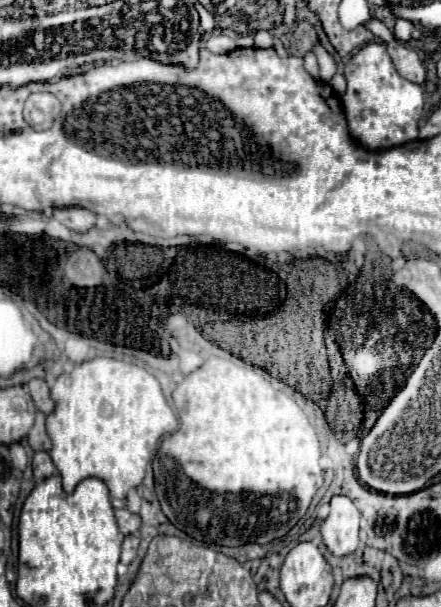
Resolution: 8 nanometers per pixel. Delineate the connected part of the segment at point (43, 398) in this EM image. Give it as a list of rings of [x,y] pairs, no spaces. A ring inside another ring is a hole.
[[[35,378],[35,380],[31,380],[27,386],[29,386],[29,394],[31,394],[37,410],[41,410],[43,414],[49,414],[55,404],[53,404],[53,400],[49,398],[49,386],[45,384],[45,380]]]

